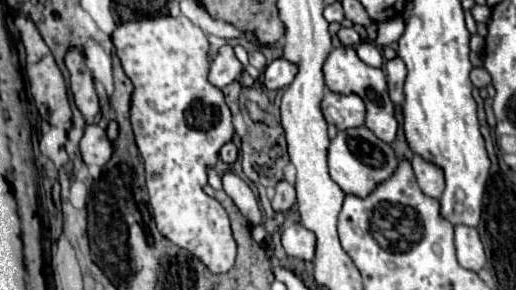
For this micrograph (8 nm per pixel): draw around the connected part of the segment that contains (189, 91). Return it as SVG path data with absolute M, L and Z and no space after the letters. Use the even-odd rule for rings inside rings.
M160 16L160 18L144 18L144 20L134 20L134 22L126 22L126 24L120 24L114 32L112 32L112 44L116 48L116 56L120 58L122 62L122 68L124 72L128 74L128 78L132 80L134 84L134 94L132 94L132 110L130 110L130 120L132 120L132 128L134 128L134 136L136 136L136 144L140 148L140 154L144 158L144 164L146 164L146 186L148 186L149 194L149 206L152 211L154 220L156 220L156 226L160 230L162 236L166 236L170 242L174 242L176 246L188 250L190 254L194 254L196 258L200 258L210 272L214 274L222 274L222 272L228 272L232 266L234 266L234 258L236 258L236 242L232 238L232 230L230 230L230 220L228 220L228 214L226 210L222 208L222 204L214 198L210 198L208 194L204 194L204 186L208 184L208 176L206 176L206 166L214 166L216 160L218 160L218 152L220 148L232 140L232 134L234 134L234 128L232 128L232 114L224 102L224 96L222 92L212 86L208 82L208 68L210 68L210 60L208 60L208 40L206 40L206 34L194 26L188 18L172 18L172 16Z

